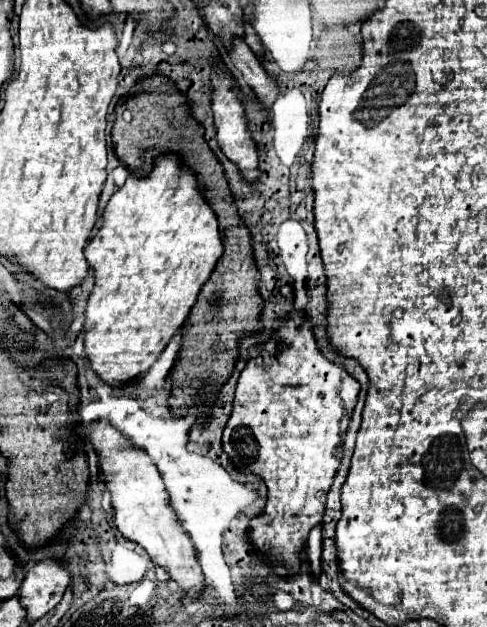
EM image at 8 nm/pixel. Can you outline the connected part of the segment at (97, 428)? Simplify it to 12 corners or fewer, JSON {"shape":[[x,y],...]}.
{"shape":[[107,422],[81,424],[111,490],[115,526],[185,594],[195,548],[151,458]]}

